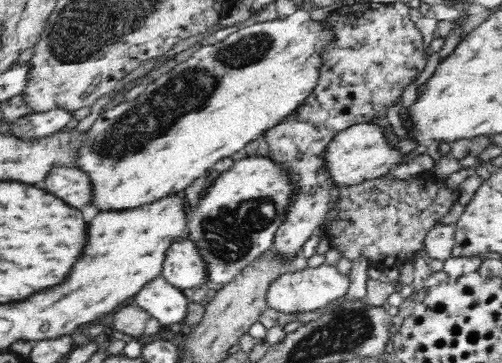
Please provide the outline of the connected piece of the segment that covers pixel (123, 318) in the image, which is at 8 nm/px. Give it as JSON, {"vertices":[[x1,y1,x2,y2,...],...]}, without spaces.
{"vertices":[[127,303,121,306,112,319,114,330,130,337,147,337,156,334,161,326,159,320,138,304]]}

